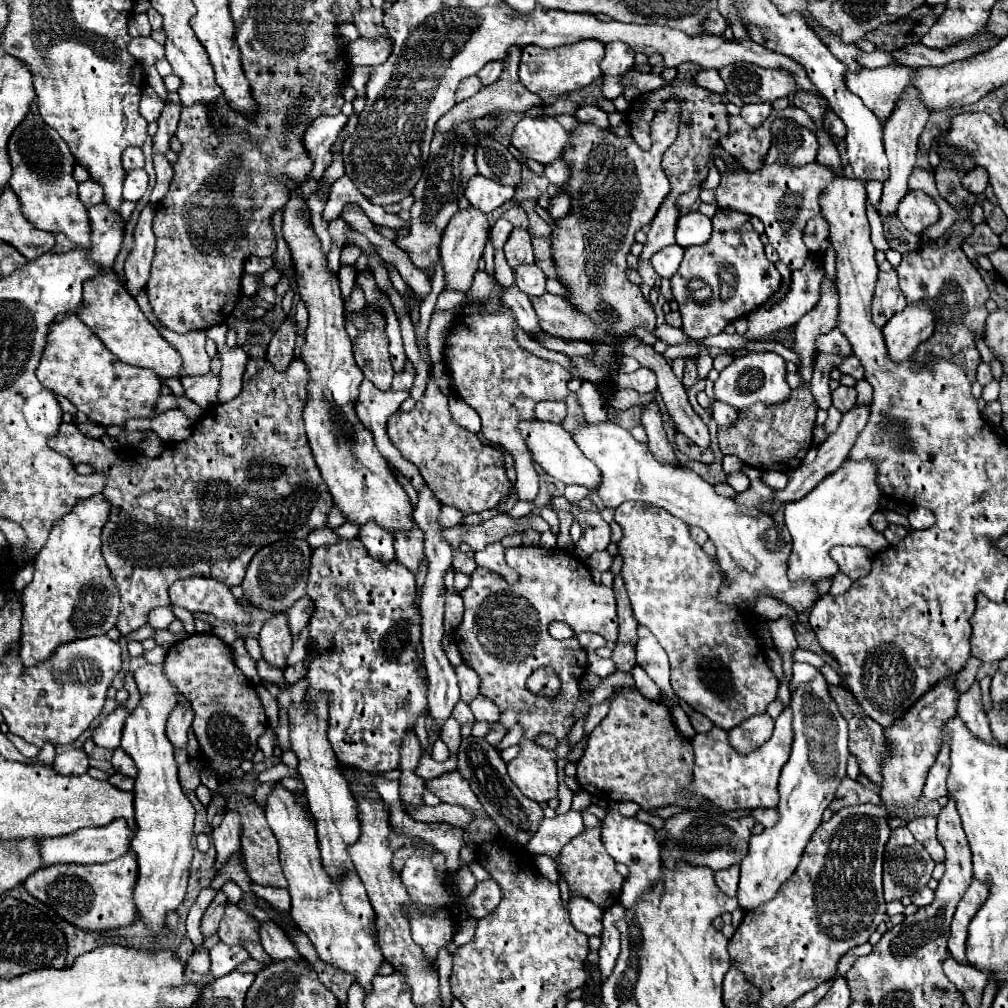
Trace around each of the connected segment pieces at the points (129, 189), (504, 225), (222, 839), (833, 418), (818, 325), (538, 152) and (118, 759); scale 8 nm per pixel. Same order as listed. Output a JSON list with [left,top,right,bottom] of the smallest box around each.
[[124,169,148,203],[490,217,512,249],[212,811,240,871],[824,405,842,436],[794,279,838,381],[512,115,568,165],[112,747,136,777]]

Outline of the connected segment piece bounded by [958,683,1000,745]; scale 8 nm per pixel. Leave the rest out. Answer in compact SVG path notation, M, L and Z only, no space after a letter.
M974 683L958 701L958 715L960 719L966 723L966 727L970 729L970 733L978 739L984 739L986 743L994 743L1000 745L996 739L992 739L992 731L988 725L988 717L982 711L980 705L980 687L978 683Z

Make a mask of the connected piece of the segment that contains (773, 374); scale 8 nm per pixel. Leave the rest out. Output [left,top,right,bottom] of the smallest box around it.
[714,353,790,411]

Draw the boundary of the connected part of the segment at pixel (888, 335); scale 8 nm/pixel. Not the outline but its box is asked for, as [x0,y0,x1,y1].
[882,303,934,363]

